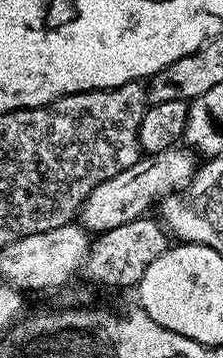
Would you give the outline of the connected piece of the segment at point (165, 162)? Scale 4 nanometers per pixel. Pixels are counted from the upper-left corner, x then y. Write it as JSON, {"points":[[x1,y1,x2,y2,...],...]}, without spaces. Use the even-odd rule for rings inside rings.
{"points":[[176,146,169,150,161,150,161,154,144,155,129,170,121,170,121,174,113,174,101,186,97,186,85,198,79,207,78,223,89,234,98,234,105,230,117,230,117,226,125,226,125,222,146,217,147,212,156,207,160,200,180,192,191,183,197,167,196,153,186,146]]}

